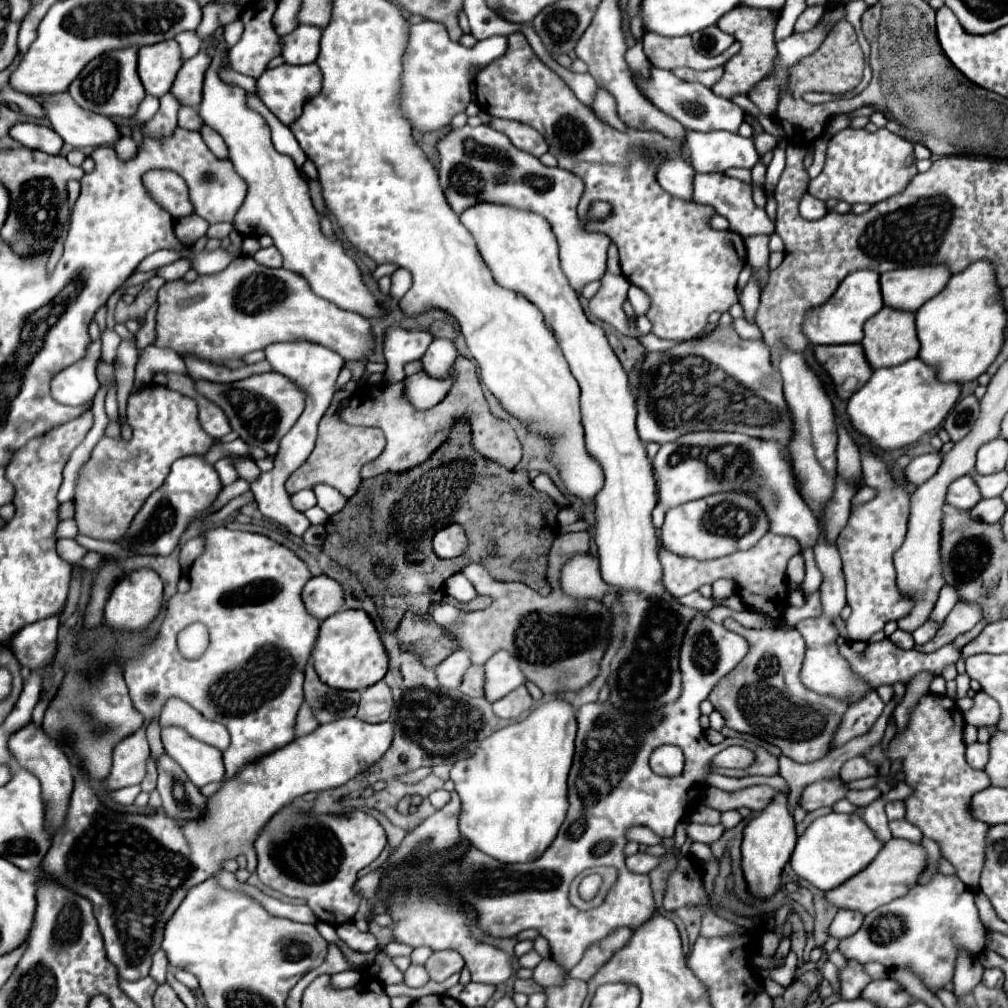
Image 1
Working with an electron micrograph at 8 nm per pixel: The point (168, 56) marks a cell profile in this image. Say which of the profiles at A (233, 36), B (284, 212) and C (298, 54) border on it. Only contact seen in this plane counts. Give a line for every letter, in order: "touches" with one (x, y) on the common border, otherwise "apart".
A: apart
B: apart
C: apart

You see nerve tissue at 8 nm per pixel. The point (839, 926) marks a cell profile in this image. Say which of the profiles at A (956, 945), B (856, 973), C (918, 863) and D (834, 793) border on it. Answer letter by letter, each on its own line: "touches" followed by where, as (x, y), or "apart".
A: touches (854, 932)
B: apart
C: touches (853, 910)
D: apart

